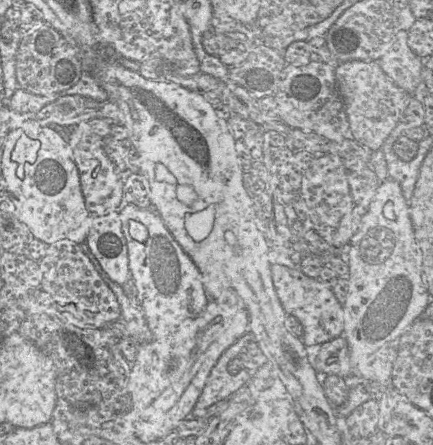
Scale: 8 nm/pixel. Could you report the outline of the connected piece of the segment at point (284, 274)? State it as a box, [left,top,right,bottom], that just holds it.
[271,264,343,346]

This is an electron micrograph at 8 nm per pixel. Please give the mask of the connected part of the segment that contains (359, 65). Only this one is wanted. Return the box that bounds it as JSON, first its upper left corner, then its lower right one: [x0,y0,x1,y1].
[334,60,411,151]

